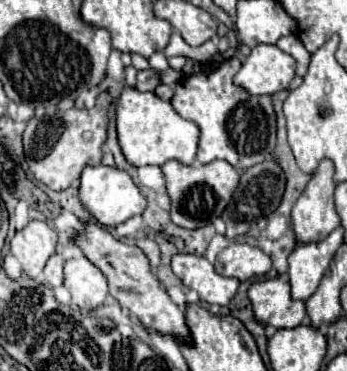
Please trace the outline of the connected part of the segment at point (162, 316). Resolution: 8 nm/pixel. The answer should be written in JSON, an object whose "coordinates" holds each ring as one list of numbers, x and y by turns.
{"coordinates":[[86,224,86,232,76,236,74,242,82,248,84,256,102,270,108,278,110,294,120,302,122,308,130,312,132,318,142,322,146,328,166,334,180,344,190,344,190,330,186,326,184,312,170,300,166,290,162,290,158,278,150,270,150,262,138,246,130,246,114,238,106,228,98,224]]}

